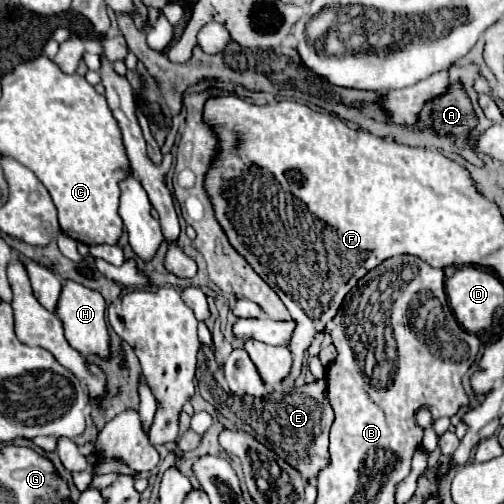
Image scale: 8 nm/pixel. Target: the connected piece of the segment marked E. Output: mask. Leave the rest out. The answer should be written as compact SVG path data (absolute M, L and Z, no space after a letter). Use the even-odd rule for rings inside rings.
M200 350L196 380L204 400L222 412L232 426L252 434L260 444L274 450L282 460L298 470L304 480L316 480L318 472L328 466L328 434L334 422L334 410L328 404L324 378L304 386L294 386L290 390L272 390L262 402L254 396L232 394L214 358L214 350Z

